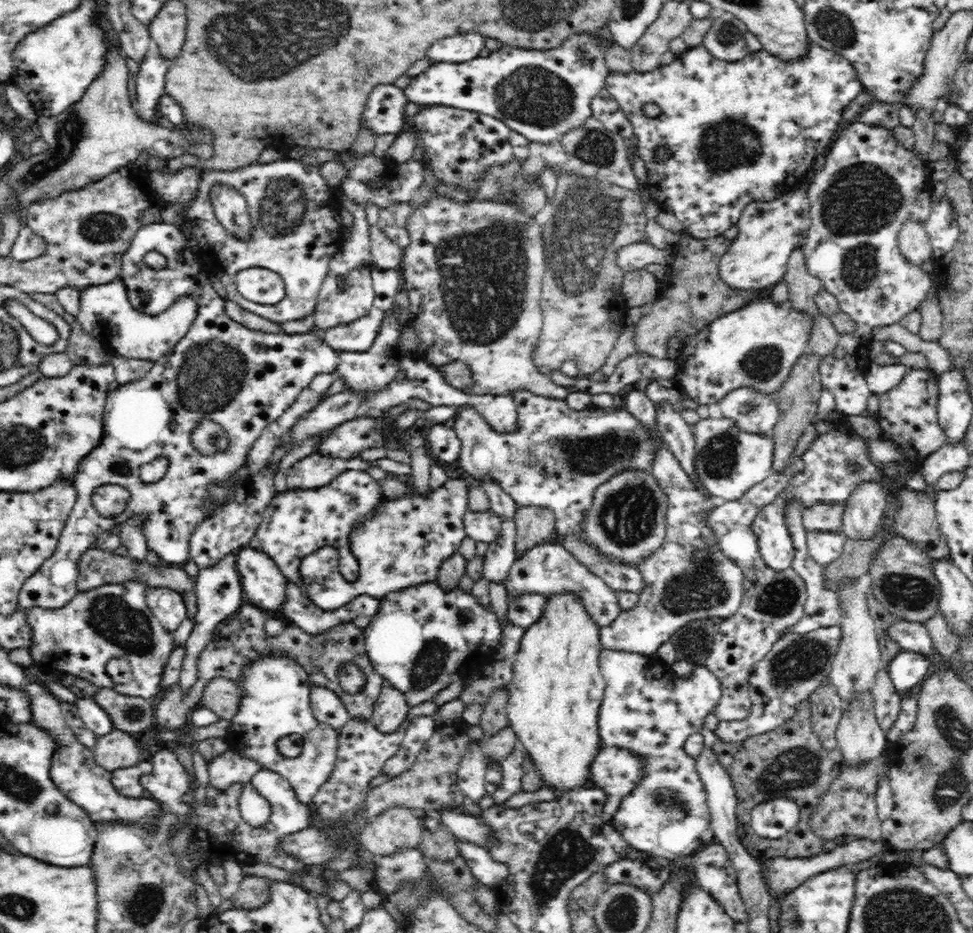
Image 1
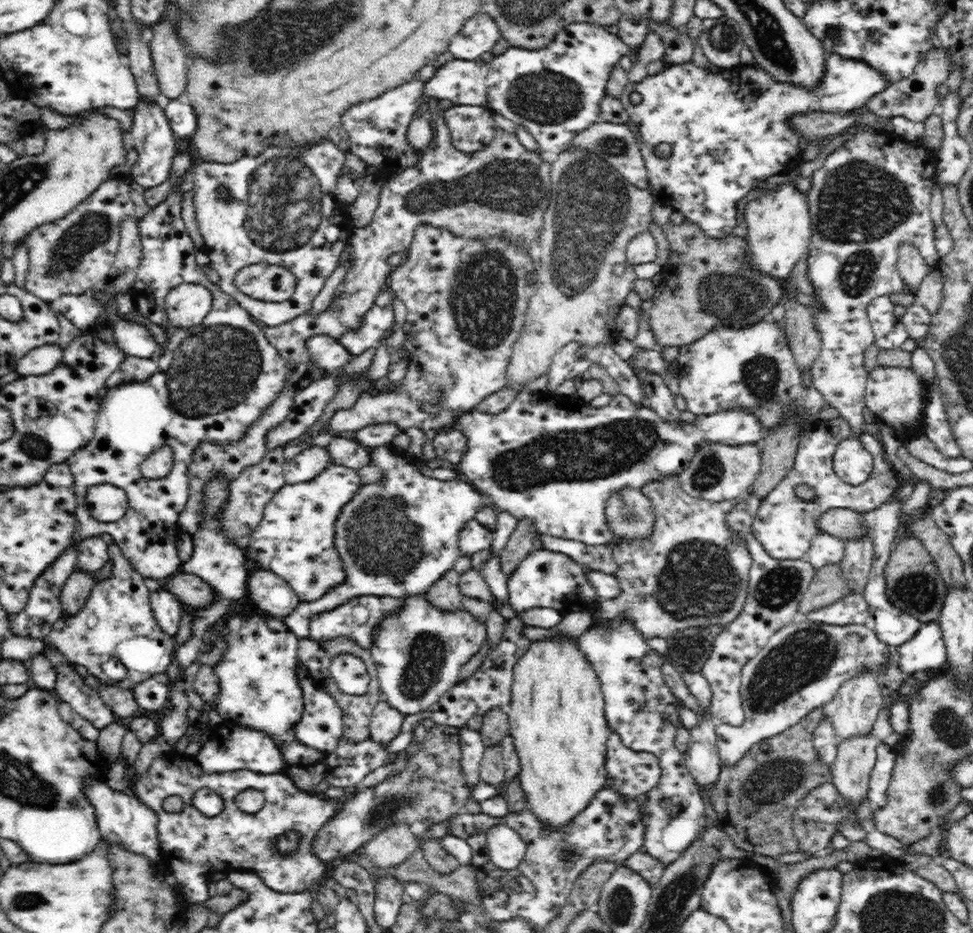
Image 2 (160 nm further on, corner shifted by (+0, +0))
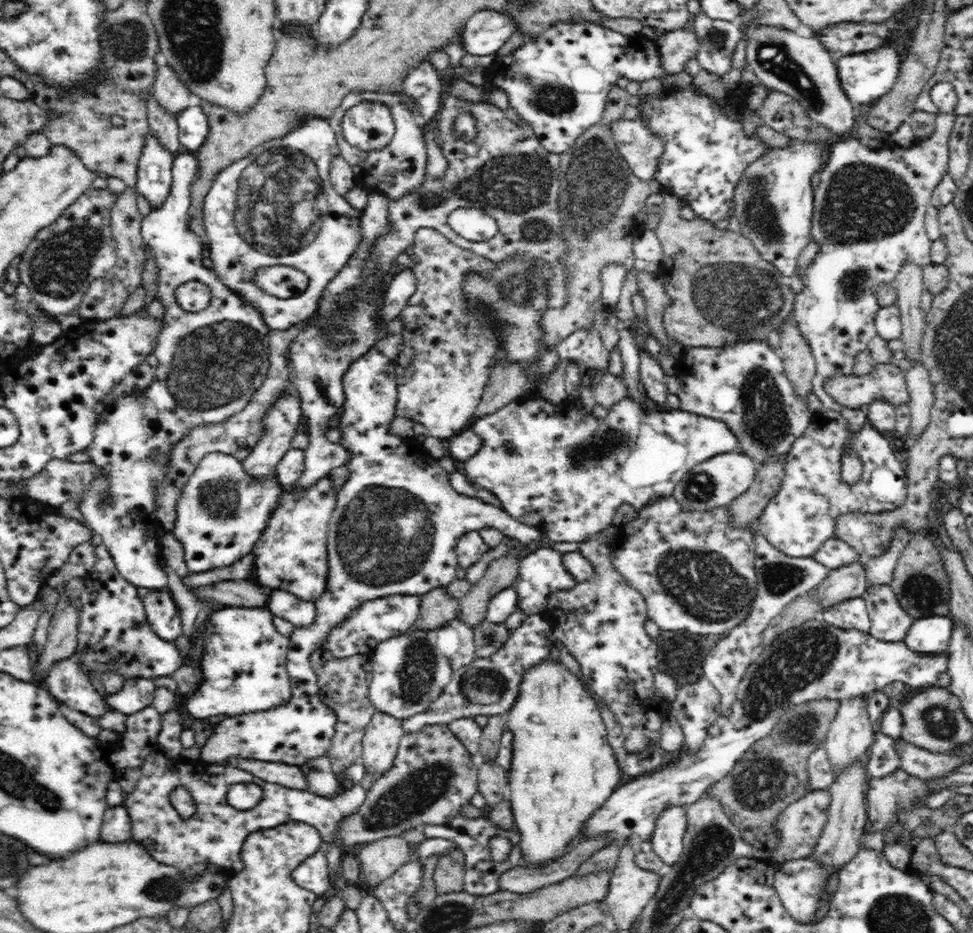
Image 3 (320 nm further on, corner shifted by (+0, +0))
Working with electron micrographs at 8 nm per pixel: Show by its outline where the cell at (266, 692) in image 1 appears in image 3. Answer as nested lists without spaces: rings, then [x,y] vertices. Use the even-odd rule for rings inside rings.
[[[218,607],[204,622],[202,659],[198,688],[181,699],[182,706],[196,719],[216,714],[235,717],[239,714],[262,713],[284,705],[291,697],[291,678],[287,671],[289,638],[280,634],[268,607]]]

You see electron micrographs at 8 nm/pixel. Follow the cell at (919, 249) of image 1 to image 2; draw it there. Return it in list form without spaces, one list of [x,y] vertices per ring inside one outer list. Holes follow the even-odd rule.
[[[902,245],[898,254],[897,266],[903,282],[908,288],[917,291],[933,266],[926,264],[922,255],[912,245]]]

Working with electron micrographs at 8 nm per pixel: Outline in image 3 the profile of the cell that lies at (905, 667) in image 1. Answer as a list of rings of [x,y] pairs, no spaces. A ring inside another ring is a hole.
[[[950,616],[914,619],[903,641],[914,652],[947,652],[952,631]]]

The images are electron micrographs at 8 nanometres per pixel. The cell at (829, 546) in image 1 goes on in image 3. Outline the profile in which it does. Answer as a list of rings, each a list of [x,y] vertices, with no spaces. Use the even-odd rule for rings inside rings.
[[[836,536],[826,541],[817,554],[811,558],[830,570],[846,565],[862,565],[865,562],[865,558],[862,558],[847,542]]]

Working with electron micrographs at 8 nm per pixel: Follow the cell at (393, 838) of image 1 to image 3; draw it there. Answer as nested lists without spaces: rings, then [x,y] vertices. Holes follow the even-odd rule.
[[[401,836],[382,838],[367,843],[360,848],[357,859],[360,861],[360,877],[371,888],[392,876],[403,864],[412,859],[410,845]]]

